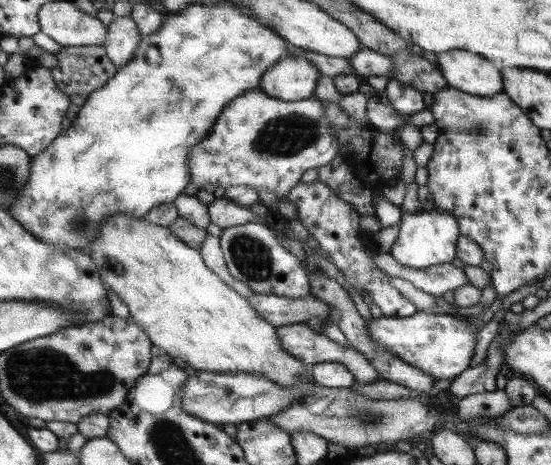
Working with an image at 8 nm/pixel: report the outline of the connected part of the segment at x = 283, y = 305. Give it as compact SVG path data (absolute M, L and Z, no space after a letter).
M254 294L246 297L258 315L275 328L284 325L304 324L307 319L317 317L329 321L331 307L318 296L306 294L301 298L289 298L277 295Z

